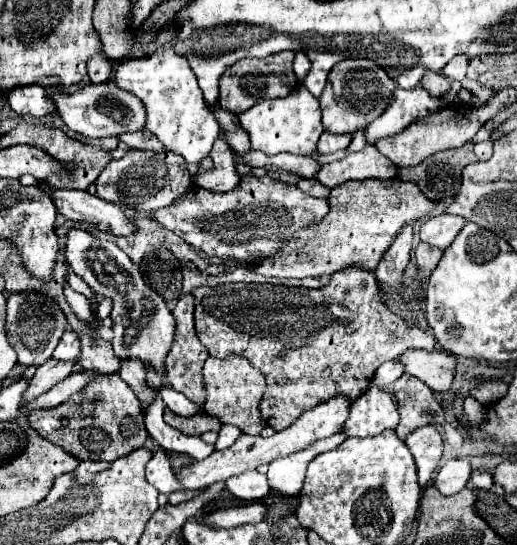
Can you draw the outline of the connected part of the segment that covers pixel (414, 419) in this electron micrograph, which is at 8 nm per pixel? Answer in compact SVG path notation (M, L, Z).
M403 374L393 384L393 396L401 416L397 426L399 438L405 438L419 426L443 422L443 410L433 398L433 390L427 384L419 382L419 378Z

